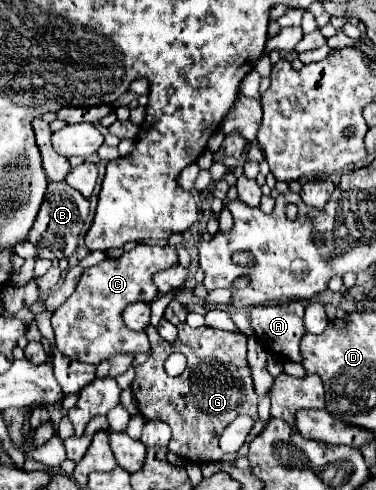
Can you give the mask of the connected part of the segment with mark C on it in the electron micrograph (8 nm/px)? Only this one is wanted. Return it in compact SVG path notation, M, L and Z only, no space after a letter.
M138 244L120 258L106 258L100 264L86 268L74 294L52 314L58 350L72 360L88 364L100 364L112 354L138 354L150 350L150 342L144 338L144 332L128 330L122 320L122 312L134 302L154 302L158 298L158 288L152 282L152 276L172 266L178 266L176 246Z

